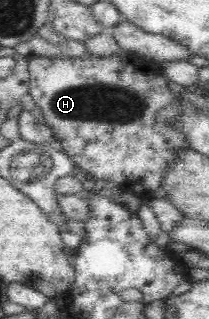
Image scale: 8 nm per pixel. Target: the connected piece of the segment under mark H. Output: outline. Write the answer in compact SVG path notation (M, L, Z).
M120 49L116 57L91 57L85 53L79 58L68 58L64 53L55 58L32 56L27 61L30 73L28 94L42 110L44 123L53 133L55 145L72 161L86 180L104 179L124 191L132 191L143 198L152 196L160 187L163 171L175 153L190 148L179 129L157 123L157 113L177 101L167 87L168 80L161 75L157 62Z

